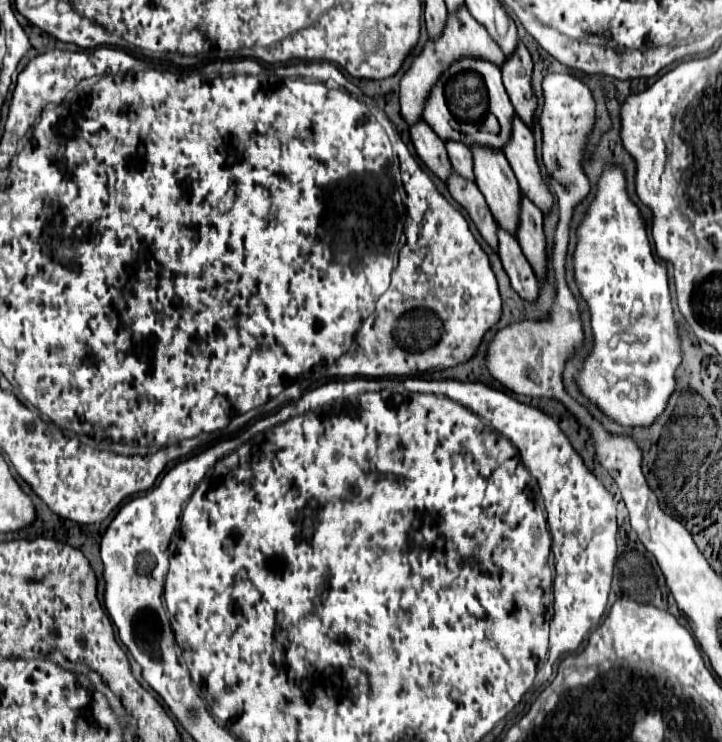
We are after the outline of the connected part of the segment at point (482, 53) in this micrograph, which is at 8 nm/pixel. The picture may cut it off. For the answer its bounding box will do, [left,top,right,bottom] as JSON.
[400,8,506,126]

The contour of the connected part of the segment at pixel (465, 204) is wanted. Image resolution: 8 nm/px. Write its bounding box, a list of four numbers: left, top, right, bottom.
[448,172,498,254]

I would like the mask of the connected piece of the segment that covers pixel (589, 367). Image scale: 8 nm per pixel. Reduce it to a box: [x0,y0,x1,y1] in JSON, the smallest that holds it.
[576,154,680,428]

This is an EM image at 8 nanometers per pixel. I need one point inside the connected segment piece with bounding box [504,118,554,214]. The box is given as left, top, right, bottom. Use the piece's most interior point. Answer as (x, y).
(521, 150)

